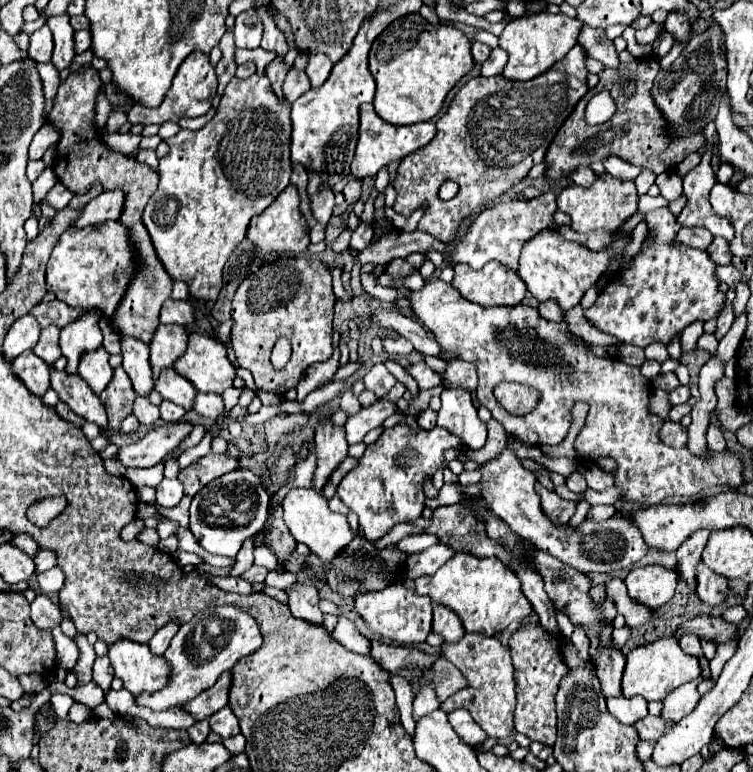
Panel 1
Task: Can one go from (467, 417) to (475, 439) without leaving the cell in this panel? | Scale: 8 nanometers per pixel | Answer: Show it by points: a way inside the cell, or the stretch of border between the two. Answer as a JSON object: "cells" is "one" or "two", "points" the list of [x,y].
{"cells":"one","points":[[470,428]]}

